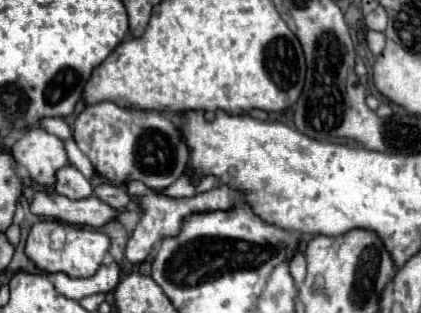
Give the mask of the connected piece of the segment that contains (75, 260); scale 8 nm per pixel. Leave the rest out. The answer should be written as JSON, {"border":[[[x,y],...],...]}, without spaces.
{"border":[[[42,220],[38,224],[32,226],[30,236],[26,240],[26,254],[30,260],[34,260],[34,264],[40,270],[46,272],[64,272],[64,274],[72,274],[72,278],[86,278],[86,276],[94,276],[96,270],[100,268],[106,252],[110,250],[110,238],[98,230],[92,228],[82,228],[82,226],[64,226],[66,232],[66,240],[62,244],[62,248],[54,248],[50,234],[58,228],[56,220]]]}

